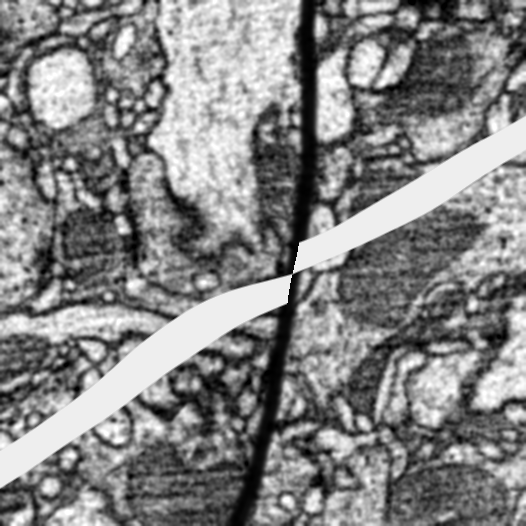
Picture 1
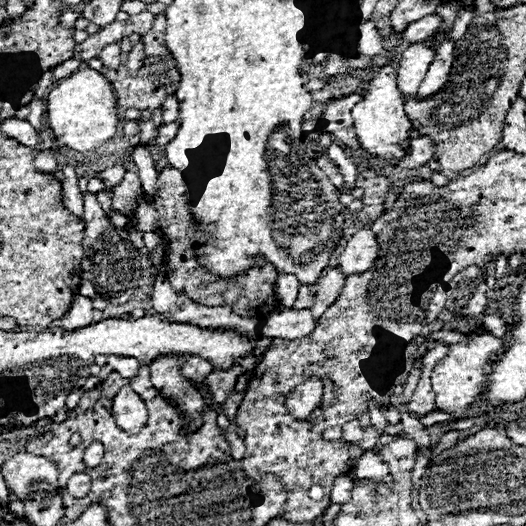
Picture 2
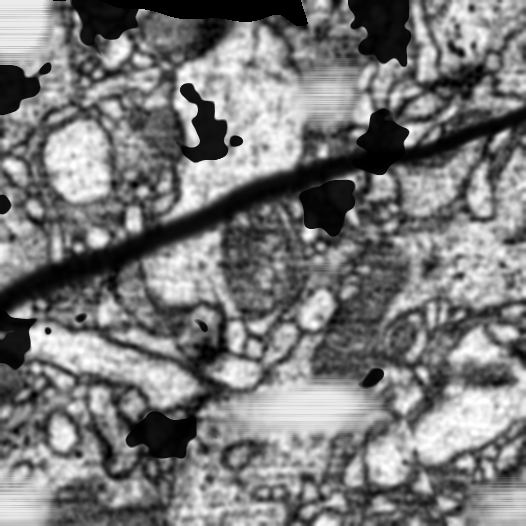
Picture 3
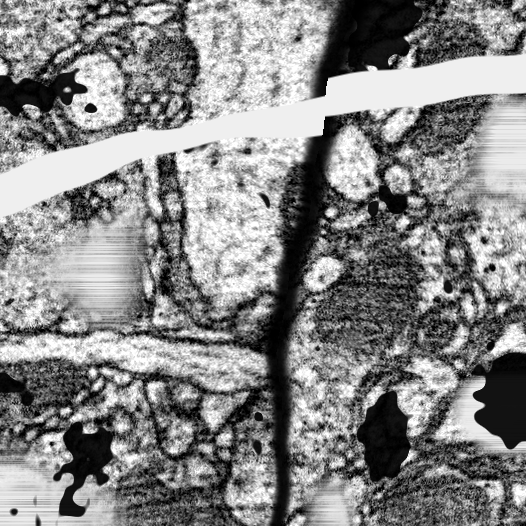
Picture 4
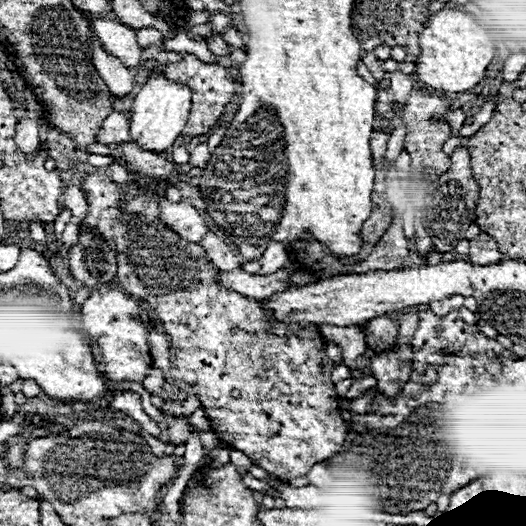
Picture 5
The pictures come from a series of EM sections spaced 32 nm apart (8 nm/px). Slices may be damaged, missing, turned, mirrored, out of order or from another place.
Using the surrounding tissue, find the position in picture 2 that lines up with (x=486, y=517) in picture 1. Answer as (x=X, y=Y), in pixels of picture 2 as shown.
(x=517, y=499)

